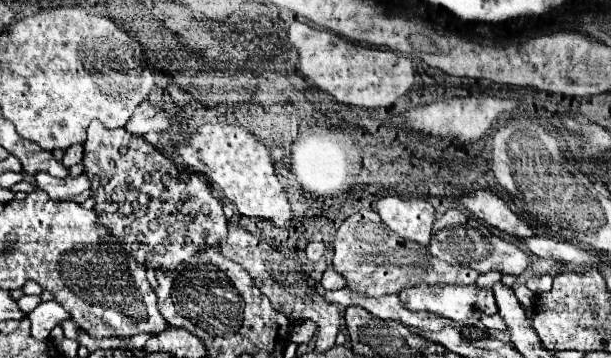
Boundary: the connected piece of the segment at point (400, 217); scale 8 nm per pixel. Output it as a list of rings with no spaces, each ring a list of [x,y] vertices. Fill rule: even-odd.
[[[397,195],[383,197],[377,205],[377,213],[383,223],[407,241],[415,241],[421,247],[429,245],[431,227],[435,221],[435,209],[423,199],[403,199]]]

